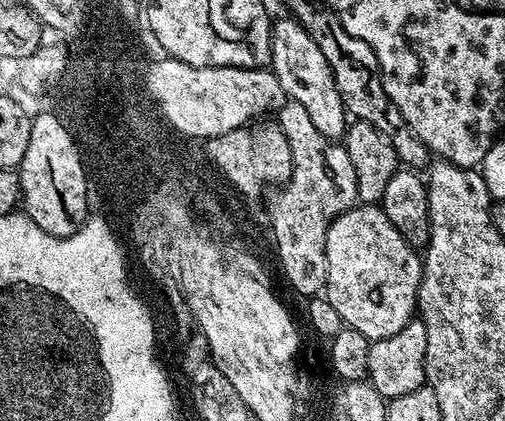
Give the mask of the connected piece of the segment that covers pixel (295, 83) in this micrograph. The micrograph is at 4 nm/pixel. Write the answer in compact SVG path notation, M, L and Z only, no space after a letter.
M294 18L286 19L276 19L271 26L270 71L274 72L277 82L281 82L284 97L293 102L301 102L301 107L309 114L313 126L317 126L317 130L321 130L321 134L330 140L339 140L346 133L349 113L341 102L341 94L337 94L333 70L329 70L329 62L325 62L321 46L309 38L305 26L301 26Z

